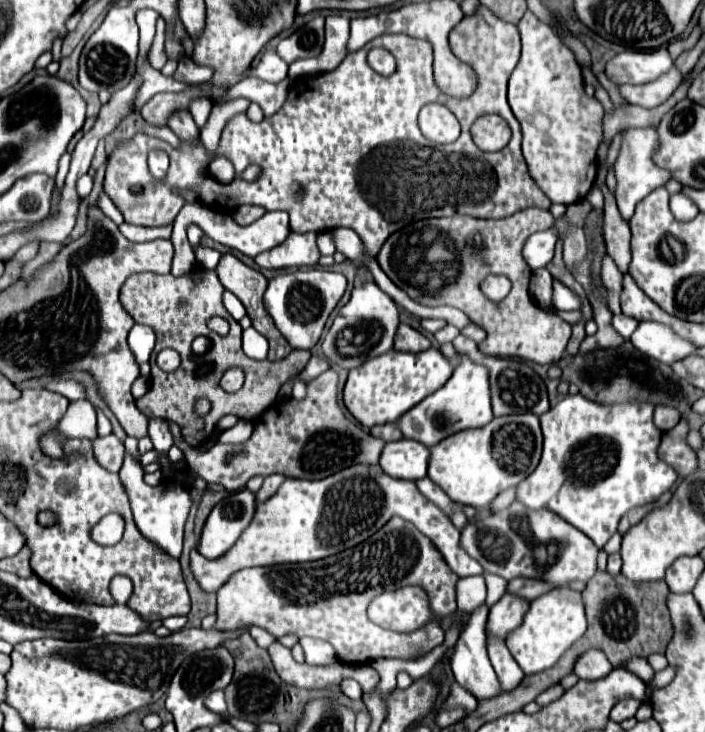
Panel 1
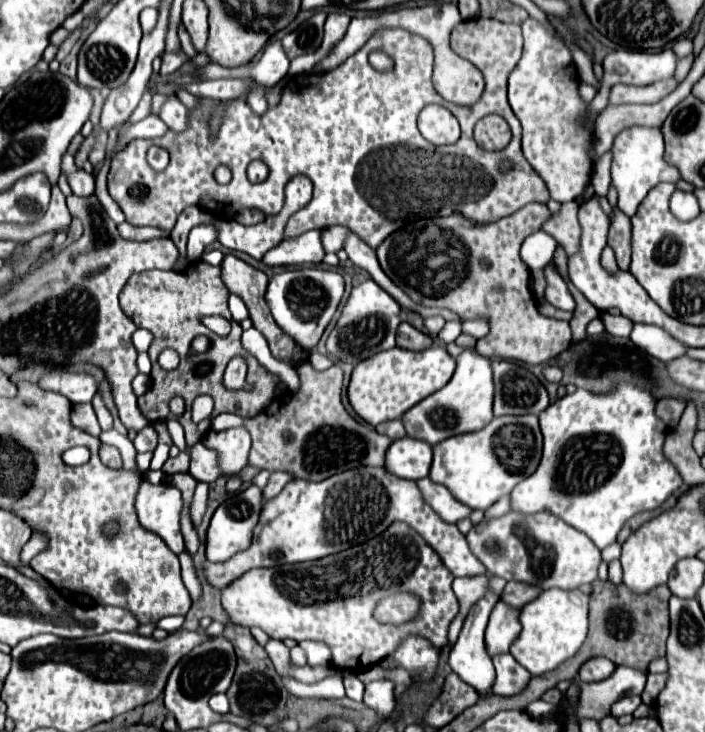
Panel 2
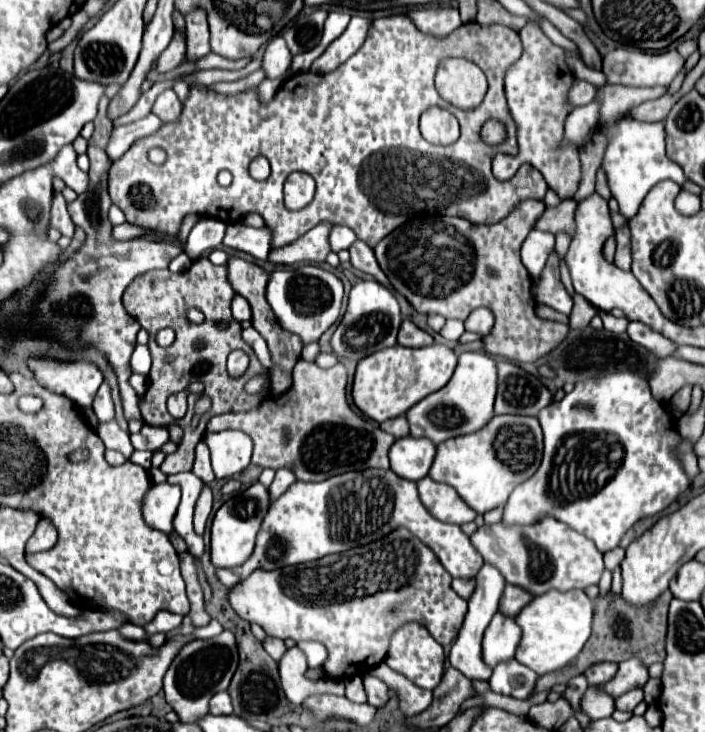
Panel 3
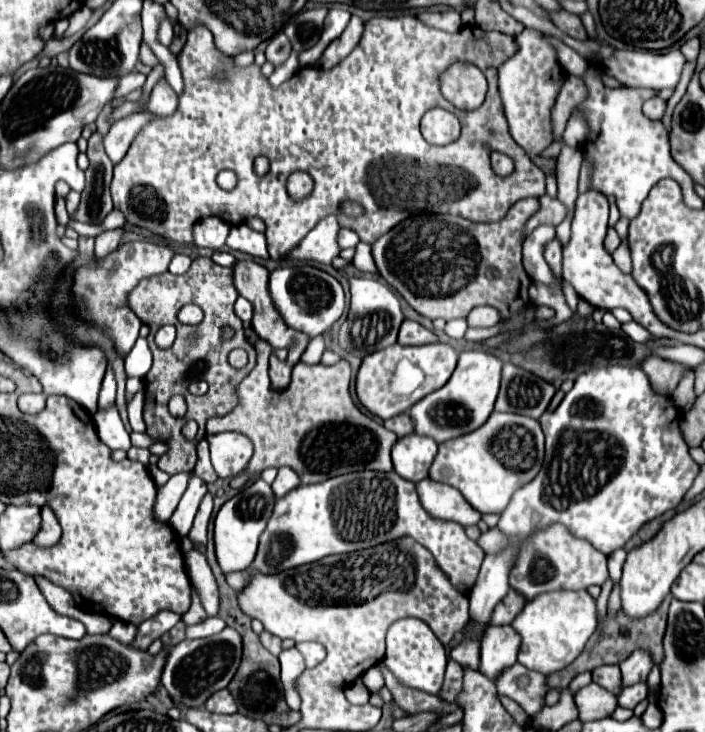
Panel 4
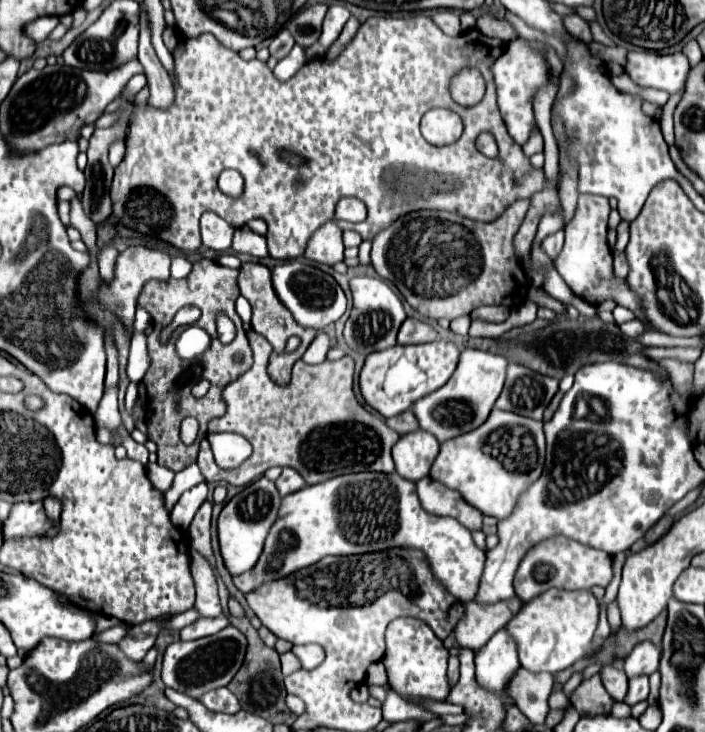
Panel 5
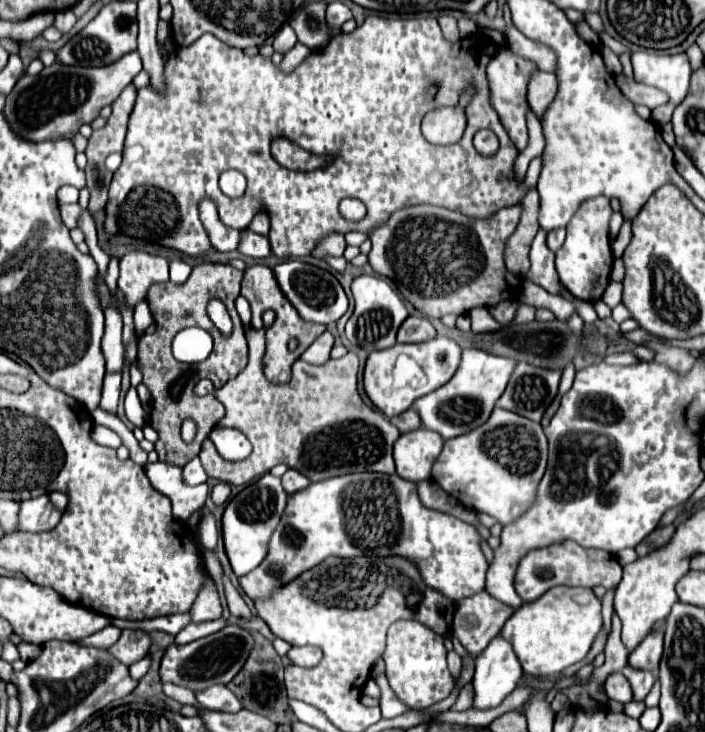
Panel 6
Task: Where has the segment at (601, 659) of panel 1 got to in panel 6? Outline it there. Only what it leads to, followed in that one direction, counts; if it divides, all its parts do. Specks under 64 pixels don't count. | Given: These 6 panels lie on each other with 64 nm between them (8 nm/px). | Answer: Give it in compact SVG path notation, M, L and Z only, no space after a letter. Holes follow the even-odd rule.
M612 672L612 674L608 674L606 684L604 684L604 690L606 690L606 694L608 694L610 700L624 702L624 704L632 700L632 688L630 688L628 680L626 680L620 672Z

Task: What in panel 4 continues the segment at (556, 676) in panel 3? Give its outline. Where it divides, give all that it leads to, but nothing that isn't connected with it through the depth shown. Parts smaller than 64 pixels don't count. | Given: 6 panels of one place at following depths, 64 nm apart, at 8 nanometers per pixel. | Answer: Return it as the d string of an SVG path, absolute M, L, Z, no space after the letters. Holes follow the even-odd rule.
M672 594L666 596L666 600L660 604L658 612L652 612L650 616L646 616L646 620L630 620L622 610L618 610L614 616L606 614L606 618L602 620L600 628L596 630L596 634L590 638L590 644L586 644L582 656L578 656L578 660L574 660L574 664L562 668L560 672L554 672L548 676L548 688L558 688L564 690L570 680L580 674L580 672L588 672L594 670L602 664L620 664L622 660L626 660L634 650L646 650L654 656L654 662L660 664L664 658L664 650L662 650L662 638L664 638L664 630L666 630L666 614L668 614L668 604L672 600Z

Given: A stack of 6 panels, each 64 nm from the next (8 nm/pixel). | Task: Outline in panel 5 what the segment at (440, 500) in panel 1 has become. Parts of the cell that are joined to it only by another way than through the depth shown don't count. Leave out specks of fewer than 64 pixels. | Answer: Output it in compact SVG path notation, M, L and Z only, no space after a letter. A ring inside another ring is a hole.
M422 478L416 484L416 488L418 488L418 498L422 502L422 508L426 512L436 514L436 516L450 516L450 518L456 518L460 524L464 524L470 530L481 530L482 512L466 504L466 500L462 500L458 492L430 478Z

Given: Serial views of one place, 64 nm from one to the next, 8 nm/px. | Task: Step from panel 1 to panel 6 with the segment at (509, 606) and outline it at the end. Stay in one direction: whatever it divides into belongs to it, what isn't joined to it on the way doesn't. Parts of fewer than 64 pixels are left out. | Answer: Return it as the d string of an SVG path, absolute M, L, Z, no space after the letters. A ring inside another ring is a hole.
M496 636L488 648L476 658L474 674L474 708L496 708L524 676L518 658L514 656L512 644L502 636Z

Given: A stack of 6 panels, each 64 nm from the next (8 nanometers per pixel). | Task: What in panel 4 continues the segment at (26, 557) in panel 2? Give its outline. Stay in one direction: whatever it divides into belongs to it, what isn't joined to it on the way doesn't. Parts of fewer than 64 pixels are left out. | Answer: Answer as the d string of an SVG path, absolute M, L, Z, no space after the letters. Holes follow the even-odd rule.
M42 508L42 526L34 536L36 546L54 546L60 540L60 524L50 508Z

